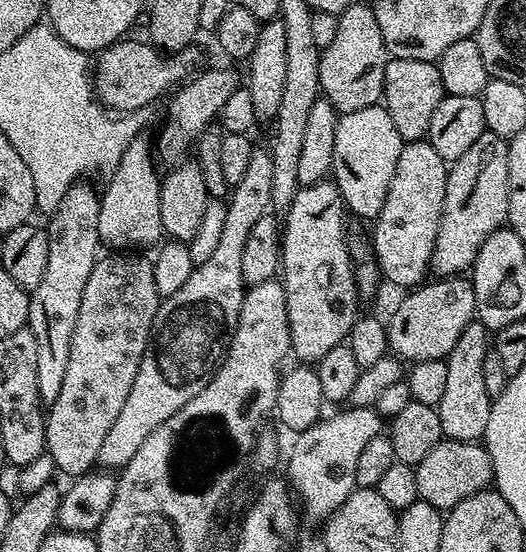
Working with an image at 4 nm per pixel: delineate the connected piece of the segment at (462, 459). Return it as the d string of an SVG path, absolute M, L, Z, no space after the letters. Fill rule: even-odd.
M443 438L437 443L435 450L431 450L427 458L423 458L423 462L416 464L415 482L420 499L426 500L436 508L448 510L463 502L463 498L471 498L471 494L486 491L493 484L493 467L484 443L473 443L472 439Z

